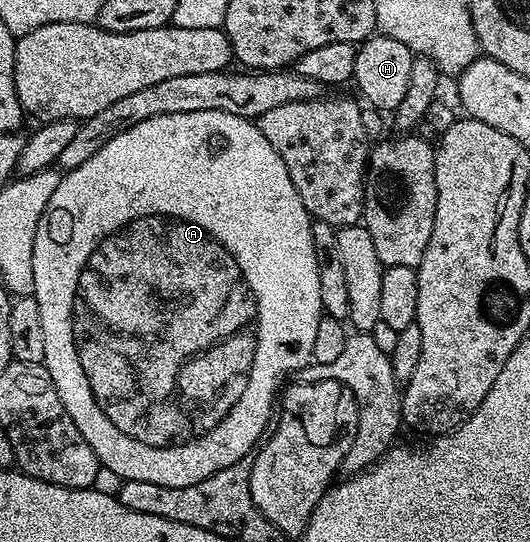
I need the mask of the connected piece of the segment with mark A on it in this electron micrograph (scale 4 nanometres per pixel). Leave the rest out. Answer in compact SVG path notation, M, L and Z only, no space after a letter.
M186 111L186 115L154 115L154 119L134 123L134 127L114 135L114 139L106 142L102 151L90 155L90 159L86 159L82 167L67 170L61 176L54 195L51 196L41 215L33 241L33 294L42 311L42 335L46 335L46 355L42 363L50 371L50 379L58 391L58 399L62 399L62 407L66 407L70 419L74 419L74 427L82 431L82 439L90 443L94 455L100 460L103 468L114 471L114 475L118 475L124 481L142 479L146 483L162 483L162 487L190 487L190 483L202 483L202 479L230 467L257 448L258 442L265 436L264 428L272 417L272 400L275 397L277 400L278 390L282 385L280 380L283 379L284 373L295 374L312 361L314 334L318 332L318 323L322 316L318 295L318 259L314 255L312 223L313 218L309 217L306 207L302 207L302 199L298 199L294 183L290 183L290 171L286 171L282 155L278 155L278 151L270 147L266 135L262 135L259 124L255 120L230 115L226 111Z

